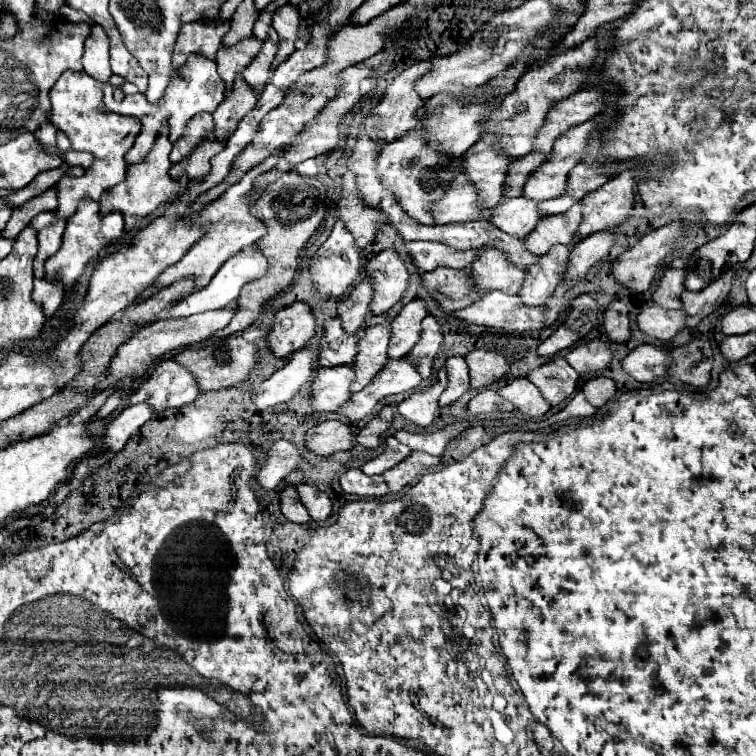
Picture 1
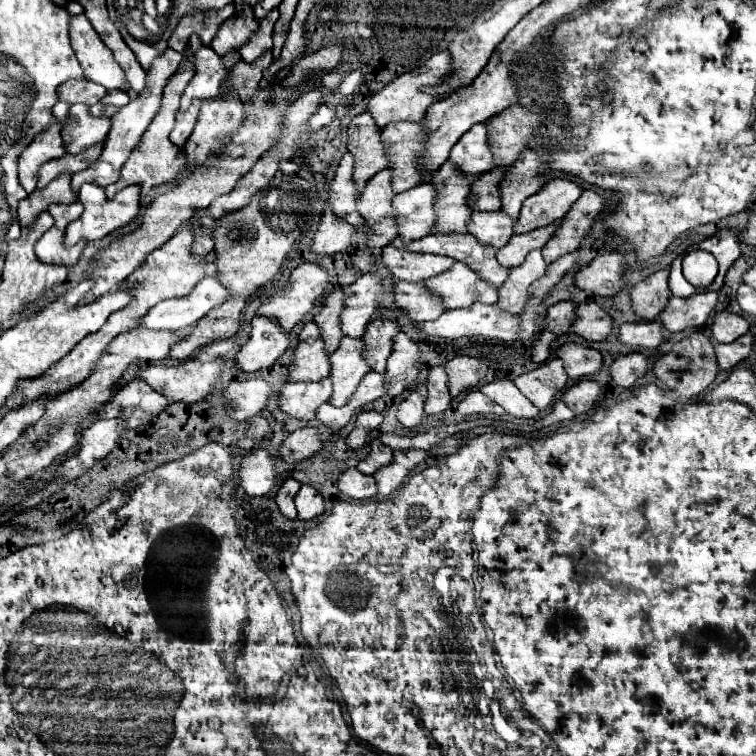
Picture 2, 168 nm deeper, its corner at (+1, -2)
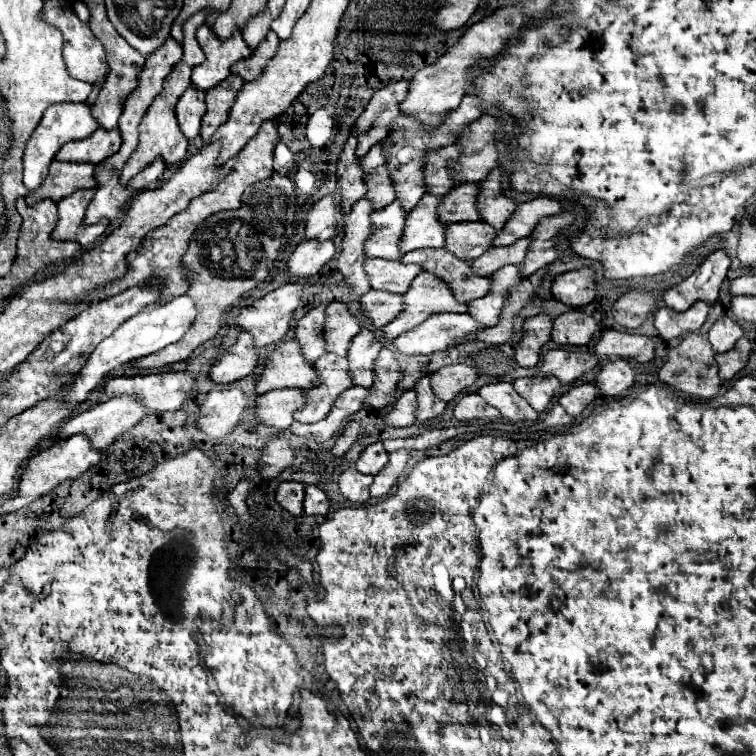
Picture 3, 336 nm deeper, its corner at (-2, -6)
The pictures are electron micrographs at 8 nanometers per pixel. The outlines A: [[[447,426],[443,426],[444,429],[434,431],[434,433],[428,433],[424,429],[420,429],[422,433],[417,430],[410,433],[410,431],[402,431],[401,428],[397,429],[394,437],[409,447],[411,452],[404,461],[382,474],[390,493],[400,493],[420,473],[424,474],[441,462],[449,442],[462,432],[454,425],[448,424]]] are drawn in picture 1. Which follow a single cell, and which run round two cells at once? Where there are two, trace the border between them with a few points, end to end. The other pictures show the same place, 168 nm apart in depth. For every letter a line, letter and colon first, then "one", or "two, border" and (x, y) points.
A: two, border (411, 450), (421, 450), (440, 458)

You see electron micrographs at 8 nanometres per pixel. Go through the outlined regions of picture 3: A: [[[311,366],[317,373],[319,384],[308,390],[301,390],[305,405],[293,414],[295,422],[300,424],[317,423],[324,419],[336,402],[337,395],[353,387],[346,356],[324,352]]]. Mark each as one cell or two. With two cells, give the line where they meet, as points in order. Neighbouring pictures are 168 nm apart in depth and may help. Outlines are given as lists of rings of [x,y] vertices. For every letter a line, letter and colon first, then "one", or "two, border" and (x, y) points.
A: one

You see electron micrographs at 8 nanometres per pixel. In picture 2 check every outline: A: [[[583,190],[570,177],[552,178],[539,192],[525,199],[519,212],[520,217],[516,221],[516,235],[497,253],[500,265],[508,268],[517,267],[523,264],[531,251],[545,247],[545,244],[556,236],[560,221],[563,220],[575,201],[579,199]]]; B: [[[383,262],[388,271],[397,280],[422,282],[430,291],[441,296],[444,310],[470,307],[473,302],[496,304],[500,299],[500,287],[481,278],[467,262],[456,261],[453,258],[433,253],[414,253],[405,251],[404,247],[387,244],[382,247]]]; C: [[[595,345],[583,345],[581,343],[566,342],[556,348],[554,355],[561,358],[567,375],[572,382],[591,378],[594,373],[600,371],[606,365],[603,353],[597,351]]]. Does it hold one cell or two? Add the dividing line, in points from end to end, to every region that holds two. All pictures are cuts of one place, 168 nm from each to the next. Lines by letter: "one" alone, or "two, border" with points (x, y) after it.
A: two, border (559, 222), (552, 222), (528, 232), (516, 234)
B: two, border (456, 261), (447, 270), (426, 278), (422, 282)
C: one

